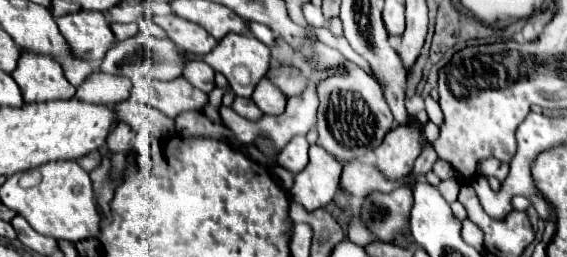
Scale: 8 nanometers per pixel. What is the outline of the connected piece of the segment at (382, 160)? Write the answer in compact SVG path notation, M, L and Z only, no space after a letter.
M411 120L411 126L397 126L385 136L383 144L375 150L375 168L387 180L399 180L413 170L413 162L419 154L419 124L417 120Z

